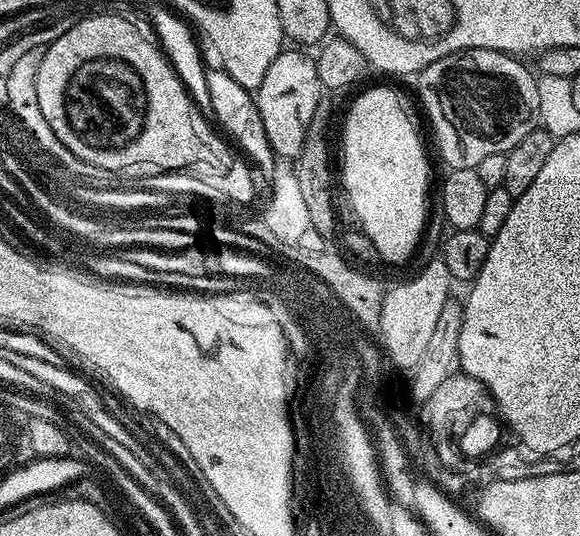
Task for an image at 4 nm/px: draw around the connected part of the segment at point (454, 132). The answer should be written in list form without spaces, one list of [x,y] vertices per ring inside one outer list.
[[[460,50],[457,54],[442,56],[420,71],[420,102],[432,121],[436,146],[448,170],[474,170],[485,156],[507,154],[525,136],[537,129],[540,121],[537,75],[523,66],[519,57],[502,50]]]

